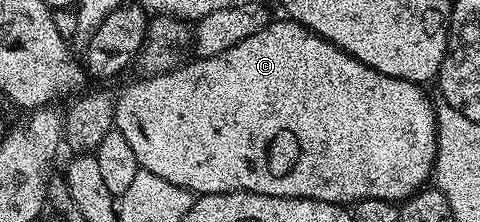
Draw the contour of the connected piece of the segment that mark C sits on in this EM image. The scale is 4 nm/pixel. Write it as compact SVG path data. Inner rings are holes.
M289 18L281 19L271 19L270 24L261 28L256 34L252 34L252 38L244 38L244 42L236 42L236 46L232 46L232 50L224 50L224 54L194 58L172 69L171 72L165 72L159 76L138 78L135 84L130 84L122 93L117 93L114 102L114 128L120 134L124 134L124 139L127 140L128 146L132 146L132 151L136 154L136 162L139 169L144 172L156 174L158 178L164 178L164 182L175 184L181 188L187 188L190 192L204 196L208 194L220 194L221 192L244 191L255 192L256 194L268 194L269 196L300 198L301 200L323 200L329 204L341 204L343 206L353 206L359 200L367 200L368 198L380 198L381 200L393 200L395 202L407 200L410 195L417 192L419 188L423 187L431 179L434 171L434 155L436 154L436 122L434 121L434 113L436 108L433 103L430 105L430 100L426 97L425 91L427 89L423 85L413 84L411 80L401 80L400 78L392 78L388 74L380 74L376 70L364 66L364 62L360 62L355 56L349 56L343 48L337 48L332 42L328 42L322 36L318 36L311 28L305 28L303 24L298 24Z

